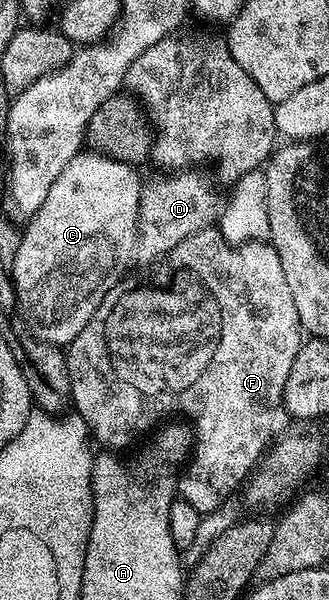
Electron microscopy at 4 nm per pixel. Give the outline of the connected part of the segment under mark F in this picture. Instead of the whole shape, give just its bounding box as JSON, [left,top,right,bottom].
[65,227,303,515]

